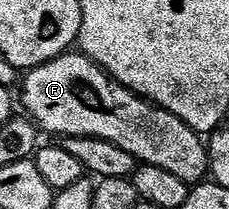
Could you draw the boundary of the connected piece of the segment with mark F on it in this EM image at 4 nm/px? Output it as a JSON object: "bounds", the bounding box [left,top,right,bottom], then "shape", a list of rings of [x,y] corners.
{"bounds":[23,51,209,187],"shape":[[[69,51],[39,65],[36,69],[27,70],[24,77],[24,109],[23,112],[34,122],[37,130],[57,133],[60,139],[66,137],[97,137],[106,139],[106,143],[114,143],[114,147],[122,147],[122,151],[130,151],[137,162],[163,167],[178,175],[189,187],[195,187],[209,176],[208,147],[201,134],[194,132],[182,119],[178,119],[170,111],[161,109],[145,101],[136,93],[122,87],[105,69],[94,64],[89,57],[79,51]]]}

